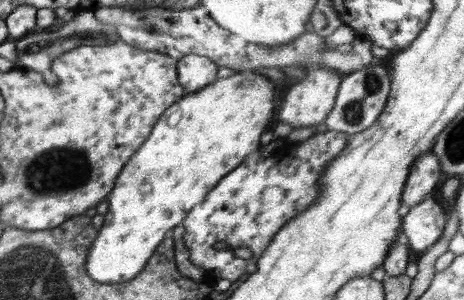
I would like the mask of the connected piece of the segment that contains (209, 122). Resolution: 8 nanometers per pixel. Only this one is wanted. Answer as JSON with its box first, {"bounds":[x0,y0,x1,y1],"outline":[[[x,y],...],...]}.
{"bounds":[86,71,275,284],"outline":[[[240,71],[224,79],[218,78],[197,92],[186,93],[179,100],[176,100],[176,103],[170,104],[170,107],[162,112],[162,115],[154,124],[150,136],[144,141],[143,147],[140,147],[140,153],[136,153],[136,157],[132,157],[132,165],[128,165],[128,169],[124,169],[124,173],[120,173],[120,185],[116,185],[116,193],[111,193],[111,195],[108,196],[108,212],[98,219],[102,227],[100,227],[100,233],[96,236],[95,243],[92,244],[92,249],[87,257],[86,269],[88,275],[100,284],[120,284],[135,280],[135,278],[143,272],[150,257],[154,254],[156,246],[162,242],[166,235],[171,232],[174,227],[182,223],[187,213],[206,197],[206,194],[226,173],[230,173],[234,167],[238,167],[248,153],[259,149],[261,145],[260,136],[262,132],[268,128],[268,124],[274,114],[274,93],[275,86],[270,82],[270,78],[260,73]]]}

